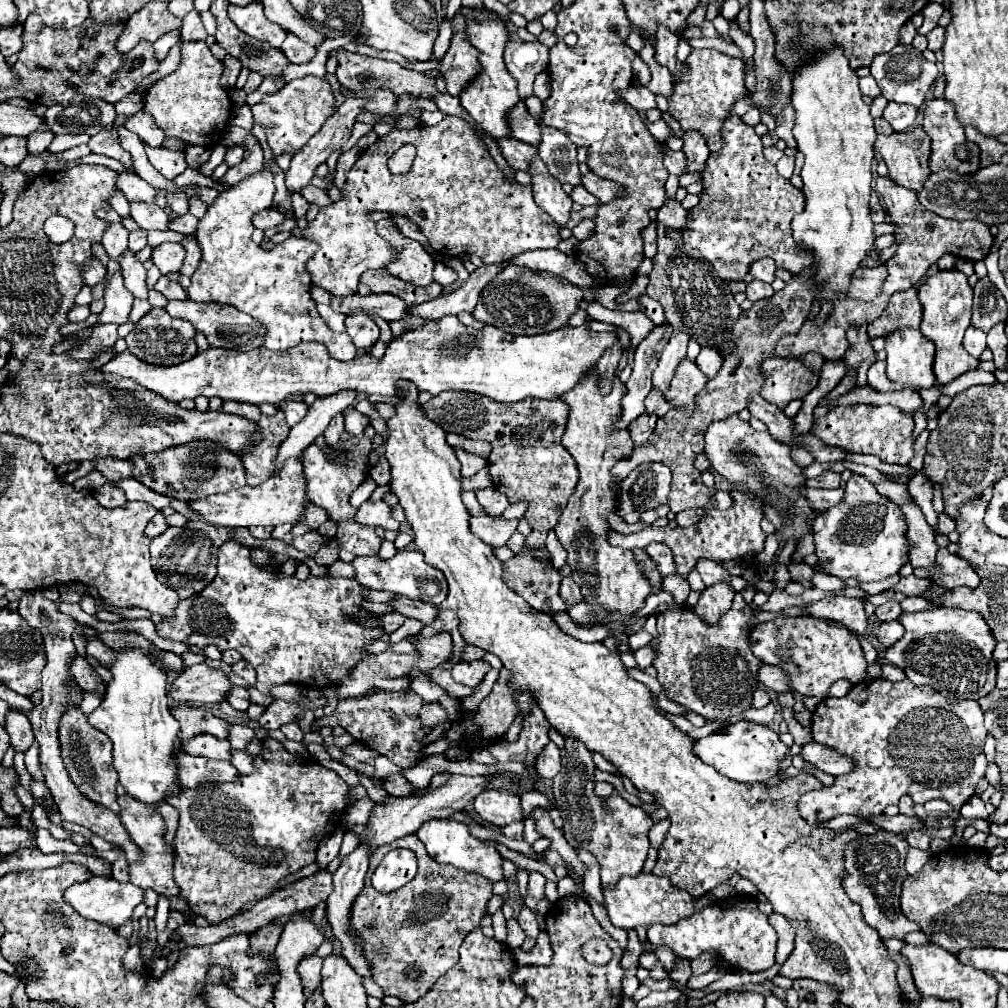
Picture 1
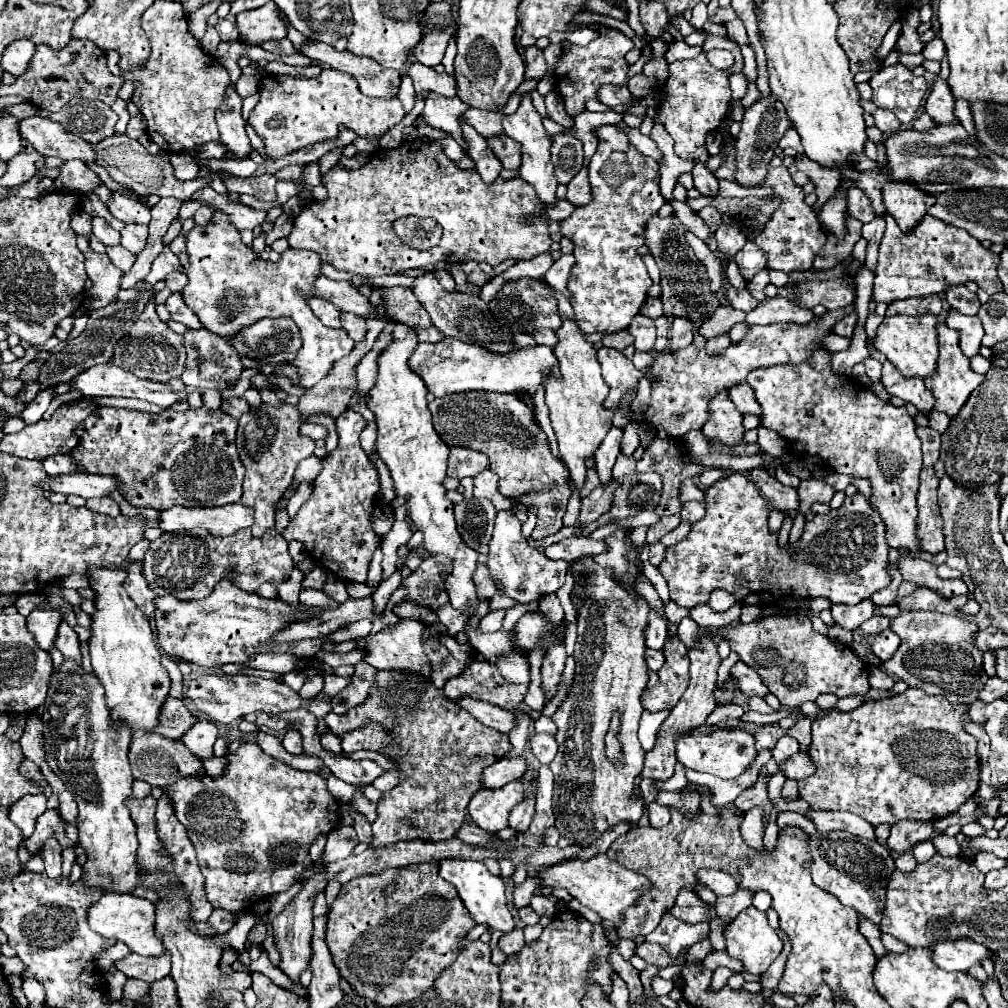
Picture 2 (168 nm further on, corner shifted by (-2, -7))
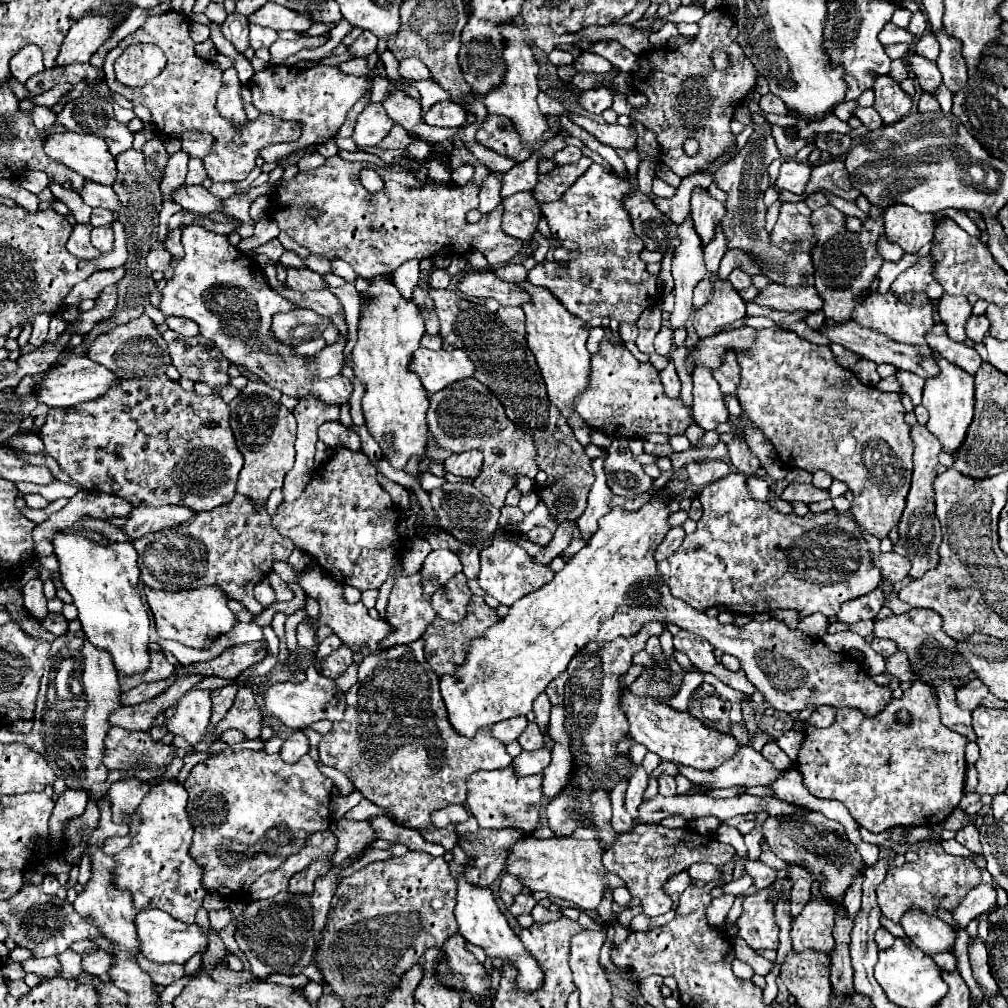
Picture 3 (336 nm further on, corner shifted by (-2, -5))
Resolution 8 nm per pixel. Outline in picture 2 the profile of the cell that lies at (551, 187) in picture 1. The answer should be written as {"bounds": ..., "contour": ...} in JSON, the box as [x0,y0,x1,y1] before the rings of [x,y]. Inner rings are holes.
{"bounds":[502,94,558,204],"contour":[[[522,94],[520,98],[520,106],[518,110],[512,114],[512,116],[506,116],[502,120],[502,128],[504,132],[518,140],[522,144],[522,166],[520,166],[520,178],[526,180],[528,184],[534,186],[538,198],[546,204],[552,204],[556,200],[556,186],[558,186],[558,180],[554,176],[554,166],[550,162],[550,146],[552,146],[552,140],[550,140],[550,134],[544,130],[544,124],[542,124],[542,116],[536,112],[534,104],[532,104],[532,98],[530,94]]]}

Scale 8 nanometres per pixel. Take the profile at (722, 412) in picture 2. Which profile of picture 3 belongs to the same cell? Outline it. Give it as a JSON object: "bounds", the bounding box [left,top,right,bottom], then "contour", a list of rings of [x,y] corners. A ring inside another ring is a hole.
{"bounds":[692,368,728,430],"contour":[[[696,368],[692,372],[694,380],[694,420],[704,430],[716,430],[718,424],[728,422],[728,408],[720,386],[712,380],[712,372],[708,368]]]}

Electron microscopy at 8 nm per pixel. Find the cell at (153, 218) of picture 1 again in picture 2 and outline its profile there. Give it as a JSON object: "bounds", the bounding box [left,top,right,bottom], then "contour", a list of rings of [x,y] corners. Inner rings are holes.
{"bounds":[108,192,150,224],"contour":[[[112,192],[112,198],[108,202],[108,212],[124,224],[148,224],[150,222],[148,206],[120,192]]]}

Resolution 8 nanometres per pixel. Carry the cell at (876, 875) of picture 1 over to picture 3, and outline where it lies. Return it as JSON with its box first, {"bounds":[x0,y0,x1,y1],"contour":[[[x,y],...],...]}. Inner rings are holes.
{"bounds":[762,812,864,902],"contour":[[[810,812],[804,816],[768,816],[762,822],[762,834],[778,858],[802,866],[814,876],[814,880],[818,880],[820,894],[824,898],[840,902],[856,876],[860,876],[860,868],[864,868],[864,858],[858,854],[858,848],[848,840],[844,826],[828,820],[820,812]]]}

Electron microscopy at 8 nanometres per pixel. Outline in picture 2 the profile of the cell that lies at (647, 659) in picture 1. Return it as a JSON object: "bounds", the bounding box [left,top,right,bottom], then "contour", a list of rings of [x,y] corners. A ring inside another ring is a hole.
{"bounds":[644,650,665,672],"contour":[[[646,650],[644,652],[644,658],[646,658],[646,664],[652,672],[658,672],[660,666],[664,664],[665,657],[662,650]]]}

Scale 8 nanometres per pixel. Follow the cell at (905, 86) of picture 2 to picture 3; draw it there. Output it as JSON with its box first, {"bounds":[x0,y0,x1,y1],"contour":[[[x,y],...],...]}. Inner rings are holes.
{"bounds":[872,74,912,124],"contour":[[[888,74],[878,76],[874,82],[874,96],[876,100],[872,108],[882,116],[884,124],[894,124],[912,108],[912,98],[900,88],[900,82]]]}

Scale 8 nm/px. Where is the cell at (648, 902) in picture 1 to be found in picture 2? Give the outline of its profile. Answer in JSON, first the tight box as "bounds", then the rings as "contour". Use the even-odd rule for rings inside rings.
{"bounds":[538,854,648,924],"contour":[[[596,854],[590,860],[564,860],[558,862],[538,874],[542,880],[542,886],[548,888],[566,888],[572,898],[576,898],[582,906],[594,910],[600,918],[612,920],[614,924],[620,924],[624,920],[624,910],[630,908],[636,898],[642,894],[642,890],[648,888],[648,880],[618,862],[610,862],[606,854]]]}

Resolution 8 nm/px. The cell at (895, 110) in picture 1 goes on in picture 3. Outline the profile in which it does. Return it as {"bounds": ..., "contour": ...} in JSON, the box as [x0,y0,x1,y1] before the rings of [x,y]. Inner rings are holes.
{"bounds":[854,108,882,130],"contour":[[[856,108],[854,114],[864,122],[864,126],[868,126],[870,130],[878,130],[882,128],[882,120],[880,114],[874,108]]]}

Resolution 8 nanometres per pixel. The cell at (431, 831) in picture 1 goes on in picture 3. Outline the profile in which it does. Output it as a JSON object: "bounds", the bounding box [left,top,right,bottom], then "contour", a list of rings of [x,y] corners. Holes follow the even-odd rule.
{"bounds":[454,872,544,990],"contour":[[[464,872],[456,874],[454,878],[456,878],[456,884],[458,884],[454,914],[456,914],[456,922],[458,922],[458,932],[464,936],[464,940],[472,942],[476,946],[482,946],[484,952],[488,956],[492,956],[492,958],[510,960],[518,968],[518,986],[522,990],[538,988],[542,984],[542,980],[544,980],[542,970],[540,970],[538,962],[524,950],[524,944],[520,942],[520,938],[510,928],[506,916],[500,912],[492,888],[476,888],[476,884],[468,882]]]}

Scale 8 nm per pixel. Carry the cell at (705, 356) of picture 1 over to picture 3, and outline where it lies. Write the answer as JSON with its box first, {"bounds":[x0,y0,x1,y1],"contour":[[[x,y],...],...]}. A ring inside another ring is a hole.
{"bounds":[694,280,746,338],"contour":[[[722,280],[712,286],[714,300],[694,312],[694,328],[700,338],[714,336],[716,332],[722,332],[722,328],[746,316],[744,300],[734,292],[728,280]]]}

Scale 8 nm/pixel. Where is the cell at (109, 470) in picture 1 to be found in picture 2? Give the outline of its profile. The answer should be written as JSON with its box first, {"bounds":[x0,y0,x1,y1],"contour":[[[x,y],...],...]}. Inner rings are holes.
{"bounds":[42,454,78,476],"contour":[[[54,454],[42,460],[44,470],[50,476],[60,476],[60,474],[70,474],[70,472],[78,472],[76,466],[72,466],[72,458],[68,458],[66,454]]]}

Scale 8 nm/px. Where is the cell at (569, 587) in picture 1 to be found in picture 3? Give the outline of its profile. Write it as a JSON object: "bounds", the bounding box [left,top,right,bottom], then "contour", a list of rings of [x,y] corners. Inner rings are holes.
{"bounds":[534,692,550,732],"contour":[[[542,692],[536,700],[534,700],[534,714],[536,714],[536,724],[540,726],[540,730],[544,732],[544,728],[548,726],[548,716],[550,716],[550,698],[546,692]]]}

